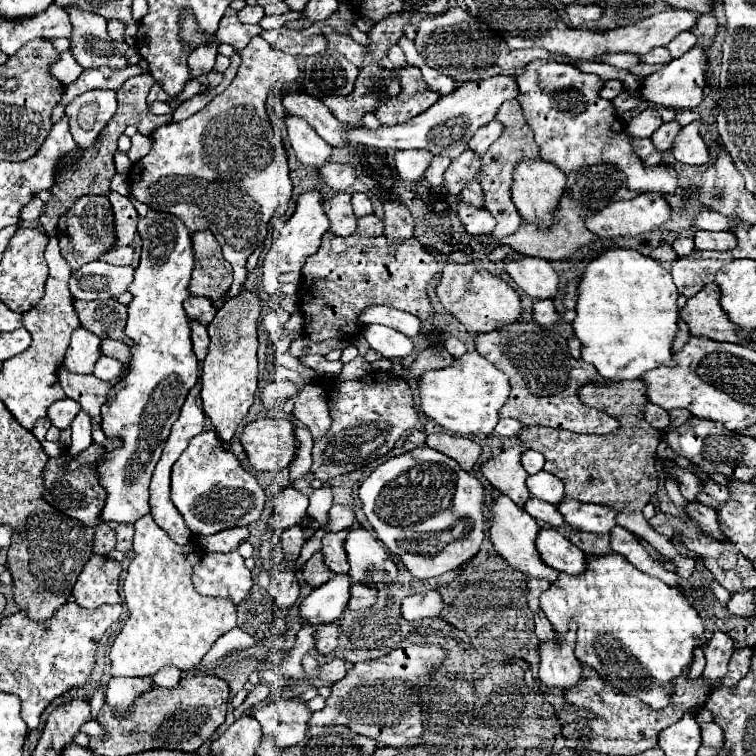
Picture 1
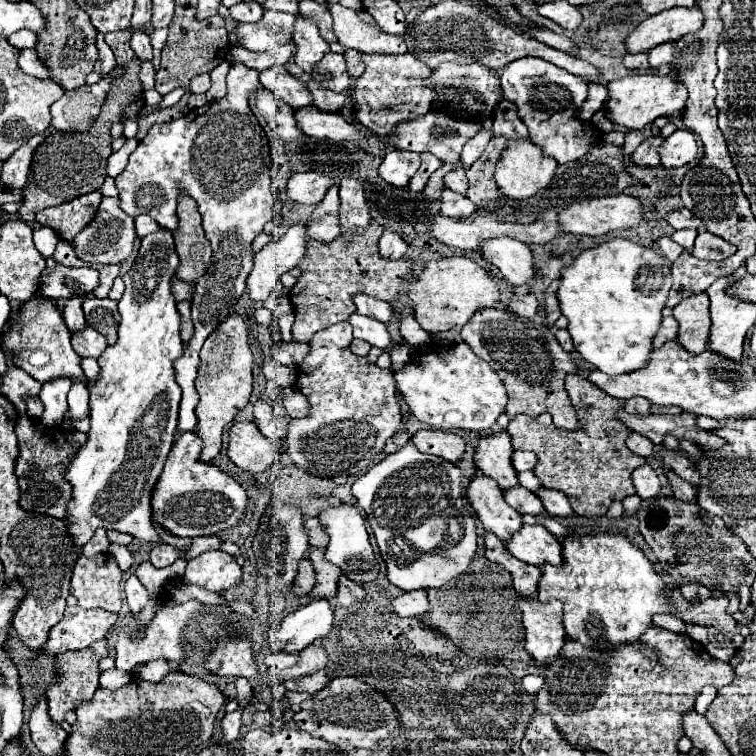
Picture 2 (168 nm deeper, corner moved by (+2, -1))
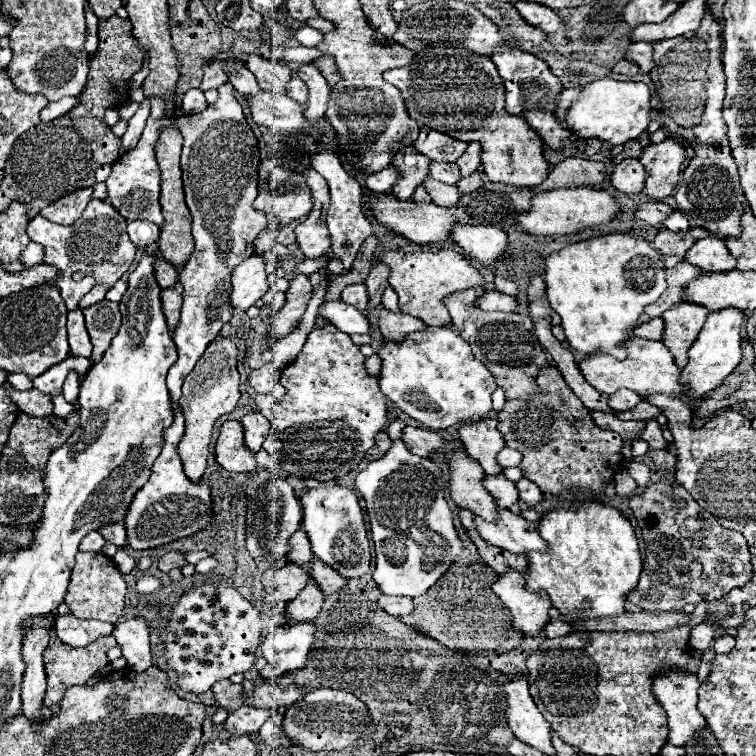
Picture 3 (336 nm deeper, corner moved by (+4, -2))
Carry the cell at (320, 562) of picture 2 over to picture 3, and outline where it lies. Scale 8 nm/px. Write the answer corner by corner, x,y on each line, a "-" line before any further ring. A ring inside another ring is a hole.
310,576
306,588
296,596
288,606
286,606
286,616
292,622
302,622
302,620
314,620
318,612
322,610
324,604
324,592
316,584
316,580

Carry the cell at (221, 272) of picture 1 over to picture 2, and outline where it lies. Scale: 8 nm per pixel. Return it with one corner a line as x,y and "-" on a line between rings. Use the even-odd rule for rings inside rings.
184,191
178,193
178,227
174,229
174,245
180,257
180,265
176,269
176,277
194,283
210,267
212,247
204,237
202,217
198,213
196,201

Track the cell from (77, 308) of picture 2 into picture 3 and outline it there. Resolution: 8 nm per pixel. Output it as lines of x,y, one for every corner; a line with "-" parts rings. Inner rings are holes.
92,200
86,206
84,216
78,218
72,226
54,224
38,214
28,224
28,236
32,242
38,242
44,246
44,250
46,250
44,262
52,264
60,270
60,280
56,286
60,288
60,294
62,294
68,310
80,308
78,306
80,298
86,296
96,282
114,286
114,282
124,272
130,270
130,264
136,256
136,246
132,244
132,240
128,238
128,232
126,232
126,220
106,200

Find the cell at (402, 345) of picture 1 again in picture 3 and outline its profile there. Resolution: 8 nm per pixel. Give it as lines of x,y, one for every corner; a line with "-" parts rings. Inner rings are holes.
332,302
332,304
322,304
322,314
330,324
340,328
346,334
370,334
370,320
358,312
354,306
344,304
344,302

